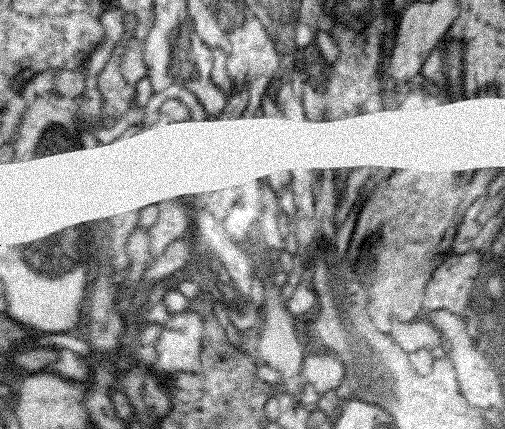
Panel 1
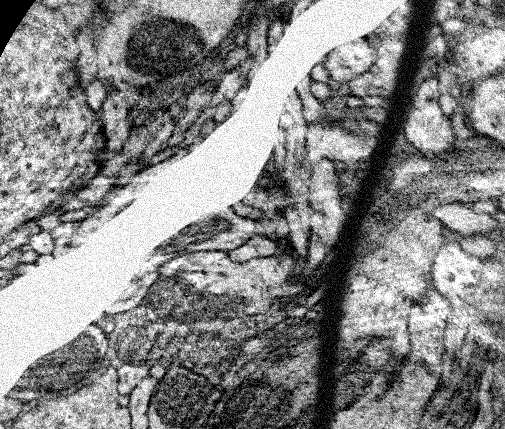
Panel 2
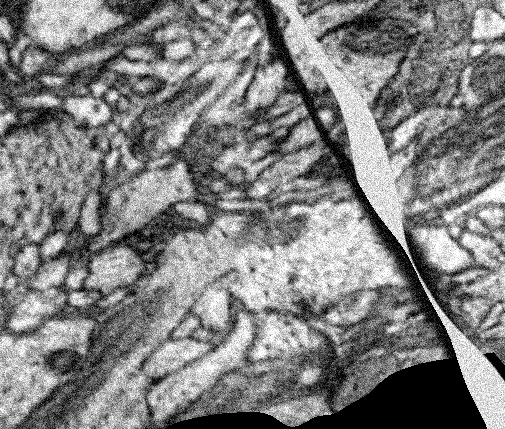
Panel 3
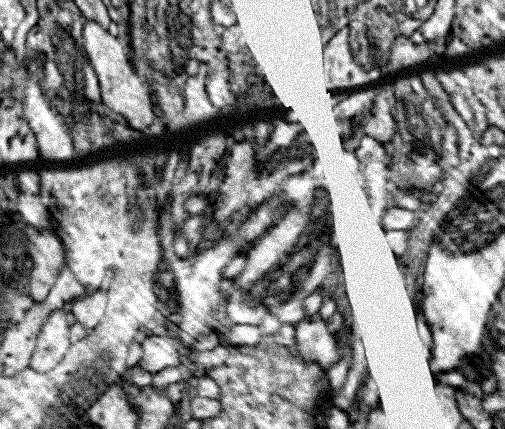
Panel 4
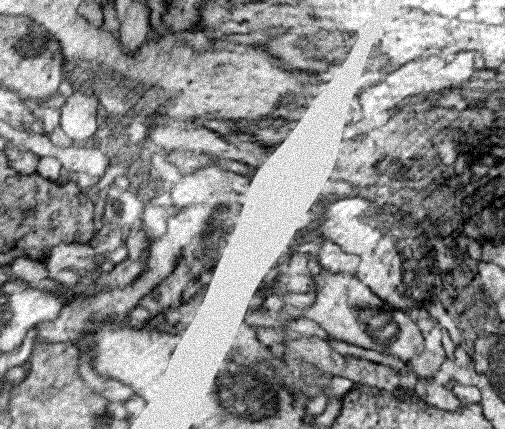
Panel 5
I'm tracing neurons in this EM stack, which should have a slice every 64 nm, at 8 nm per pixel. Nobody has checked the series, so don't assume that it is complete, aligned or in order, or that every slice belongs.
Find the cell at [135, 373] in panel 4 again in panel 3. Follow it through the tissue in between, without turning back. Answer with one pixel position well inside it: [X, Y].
[83, 297]

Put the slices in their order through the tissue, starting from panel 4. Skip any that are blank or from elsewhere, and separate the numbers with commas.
4, 3, 1, 2, 5

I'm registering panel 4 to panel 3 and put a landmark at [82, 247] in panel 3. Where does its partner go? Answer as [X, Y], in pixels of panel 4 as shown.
[192, 363]

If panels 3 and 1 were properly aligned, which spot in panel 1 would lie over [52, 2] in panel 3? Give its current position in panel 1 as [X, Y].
[24, 314]

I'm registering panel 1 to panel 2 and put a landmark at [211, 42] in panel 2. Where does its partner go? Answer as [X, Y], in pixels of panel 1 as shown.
[75, 268]

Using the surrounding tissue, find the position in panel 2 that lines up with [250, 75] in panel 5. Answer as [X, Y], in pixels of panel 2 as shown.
[364, 305]

